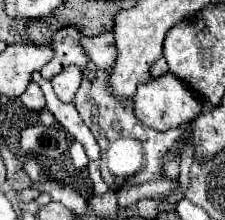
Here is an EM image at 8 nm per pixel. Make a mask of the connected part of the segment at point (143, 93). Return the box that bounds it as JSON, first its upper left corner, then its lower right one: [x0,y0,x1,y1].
[132,72,204,132]

